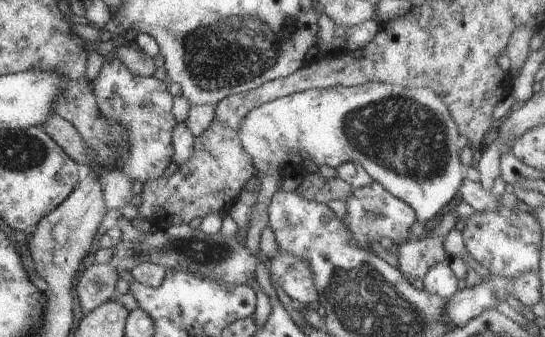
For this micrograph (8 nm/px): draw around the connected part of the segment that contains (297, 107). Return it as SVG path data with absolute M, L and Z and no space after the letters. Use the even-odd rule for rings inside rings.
M368 81L351 87L313 88L283 96L252 109L240 125L240 141L252 157L256 177L276 172L281 178L297 179L297 166L304 159L316 165L338 168L342 163L360 165L373 181L386 187L397 199L414 209L417 222L426 224L436 217L460 191L467 180L466 167L460 160L462 138L444 101L427 88L404 88L400 85Z

